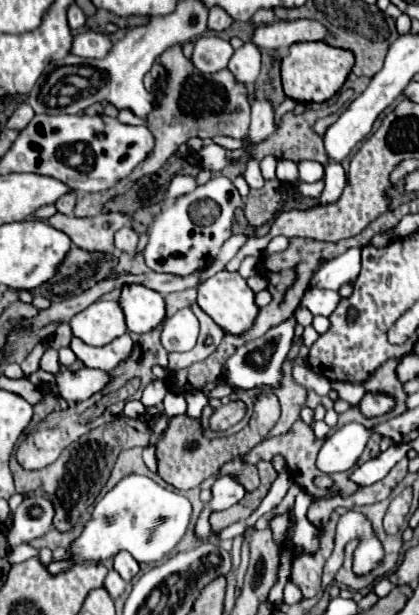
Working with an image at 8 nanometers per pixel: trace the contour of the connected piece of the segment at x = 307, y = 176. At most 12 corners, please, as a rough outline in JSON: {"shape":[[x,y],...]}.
{"shape":[[303,160],[299,178],[303,182],[317,182],[325,176],[319,162]]}

